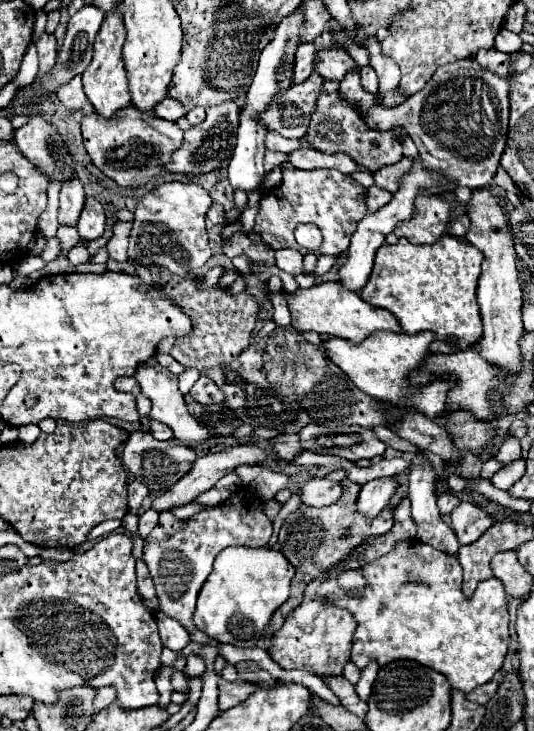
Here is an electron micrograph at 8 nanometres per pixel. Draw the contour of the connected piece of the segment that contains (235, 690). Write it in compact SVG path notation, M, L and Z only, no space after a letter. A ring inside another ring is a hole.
M221 678L219 680L219 710L229 710L229 708L237 706L247 696L251 696L257 688L259 688L259 684L253 684L253 682L245 682L245 680L227 682Z

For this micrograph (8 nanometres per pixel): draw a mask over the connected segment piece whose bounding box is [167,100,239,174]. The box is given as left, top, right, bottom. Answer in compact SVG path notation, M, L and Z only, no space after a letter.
M233 100L207 108L207 118L201 124L185 130L185 142L177 152L173 152L173 160L169 162L167 170L179 172L179 174L205 174L213 168L223 166L233 154L237 124L239 124L239 106L233 104Z

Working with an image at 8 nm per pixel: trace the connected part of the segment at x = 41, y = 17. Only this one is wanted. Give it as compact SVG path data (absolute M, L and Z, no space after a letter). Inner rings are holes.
M43 10L37 11L32 33L33 43L37 42L37 38L41 38L41 34L45 32L46 23L47 23L47 14Z

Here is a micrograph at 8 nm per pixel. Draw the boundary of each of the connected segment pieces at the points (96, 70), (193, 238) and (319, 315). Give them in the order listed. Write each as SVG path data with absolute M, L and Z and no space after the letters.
M113 12L113 16L105 16L103 26L93 44L93 60L89 68L83 72L83 90L87 100L95 106L95 112L103 118L113 118L117 110L129 106L129 88L127 88L127 72L121 60L121 48L125 44L125 26L121 24L121 12Z
M165 182L145 194L135 208L133 230L129 236L129 258L135 258L145 266L155 262L177 276L195 272L211 256L205 232L205 212L209 204L209 192L195 182Z
M323 282L319 286L311 286L307 290L297 290L295 294L287 296L287 304L293 316L293 328L299 332L313 330L313 332L327 332L337 338L345 338L351 342L363 342L369 334L377 330L401 332L399 320L383 308L365 304L357 292L349 292L347 288L337 288L333 282Z

